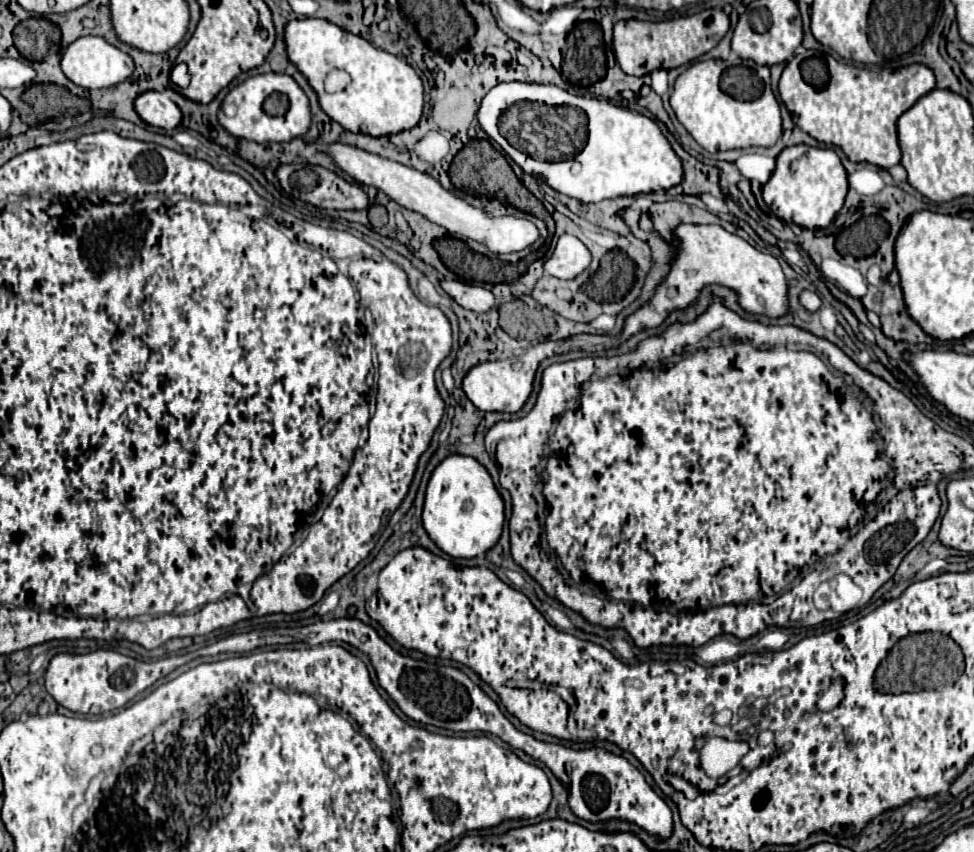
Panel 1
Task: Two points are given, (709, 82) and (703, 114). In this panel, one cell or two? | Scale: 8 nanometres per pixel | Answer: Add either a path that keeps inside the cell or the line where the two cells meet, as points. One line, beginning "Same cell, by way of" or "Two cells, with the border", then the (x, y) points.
Same cell, by way of (700, 98)

